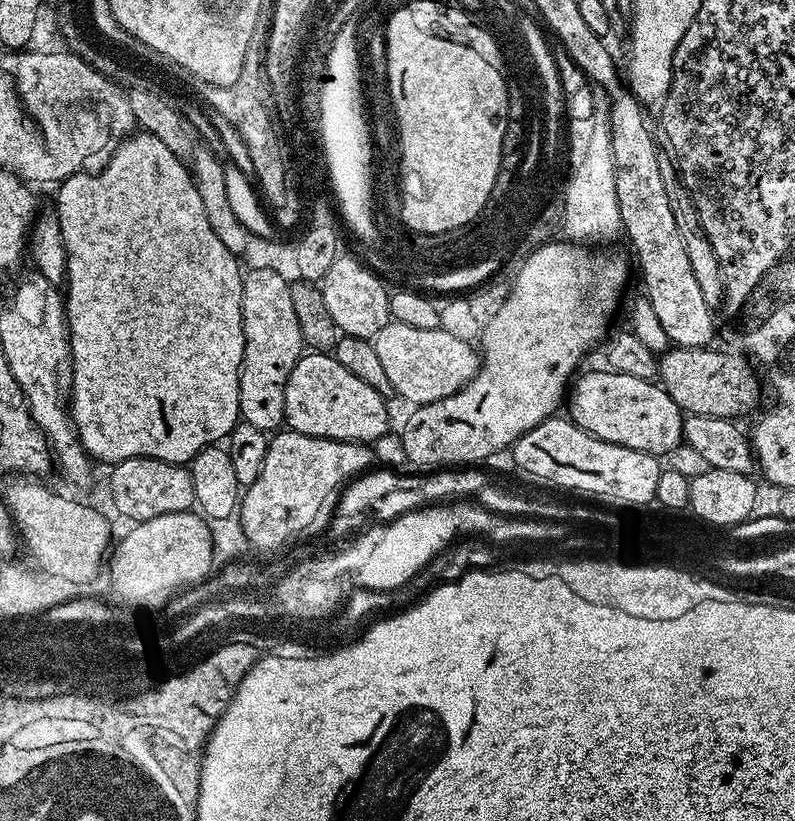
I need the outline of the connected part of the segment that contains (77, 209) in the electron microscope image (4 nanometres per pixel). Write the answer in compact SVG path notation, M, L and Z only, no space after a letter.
M143 130L137 131L116 147L116 152L108 159L103 168L93 173L78 172L75 176L59 181L59 188L60 193L56 196L54 207L58 214L58 222L62 226L62 238L66 242L66 254L68 255L68 278L66 281L64 311L68 314L68 351L70 353L70 369L72 368L70 415L72 423L76 426L76 436L80 439L82 446L88 451L89 457L93 461L101 460L102 463L108 464L107 466L115 466L122 463L126 458L138 458L139 456L149 456L155 460L165 460L171 464L187 465L203 448L219 445L232 433L232 427L240 420L238 382L240 381L240 367L244 357L244 323L242 322L242 286L244 285L244 278L242 267L240 268L241 261L234 254L230 254L230 250L226 250L226 246L222 246L218 234L214 234L214 229L210 226L209 219L206 218L206 210L202 207L202 197L198 194L196 182L189 165L185 161L179 160L154 134Z

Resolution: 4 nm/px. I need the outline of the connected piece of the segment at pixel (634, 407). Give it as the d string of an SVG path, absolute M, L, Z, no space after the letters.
M601 369L584 375L581 373L573 381L568 398L568 407L570 406L568 414L573 423L599 440L626 446L628 449L639 452L650 453L657 458L667 456L683 443L685 415L659 383L636 378L634 375Z

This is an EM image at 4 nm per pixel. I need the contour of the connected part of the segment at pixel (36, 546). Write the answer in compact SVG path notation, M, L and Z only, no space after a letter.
M12 478L2 496L2 502L12 515L19 539L28 547L32 560L48 576L57 576L60 580L69 580L72 584L88 584L96 575L101 575L106 564L106 557L113 543L112 524L96 508L83 504L80 500L71 500L52 488L47 488L44 482L36 478Z

